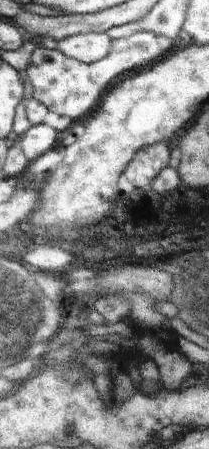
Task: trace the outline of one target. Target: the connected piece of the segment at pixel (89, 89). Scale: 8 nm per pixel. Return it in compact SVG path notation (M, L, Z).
M147 30L130 33L127 37L110 41L108 54L96 62L86 64L63 55L59 50L50 50L42 45L33 51L26 72L33 86L33 98L41 102L48 111L57 115L67 115L73 122L81 119L81 115L95 109L101 93L111 85L119 75L134 73L135 69L145 67L159 57L163 57L171 49L171 41L165 36Z

